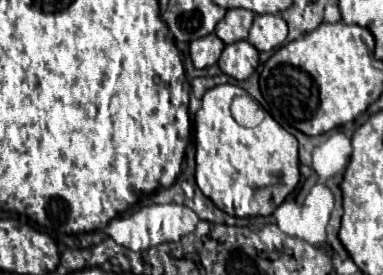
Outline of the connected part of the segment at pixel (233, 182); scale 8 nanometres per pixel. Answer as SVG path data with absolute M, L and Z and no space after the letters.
M222 84L222 86L210 88L202 96L202 106L194 114L194 124L196 124L196 136L194 136L194 140L196 140L196 184L204 192L204 196L208 196L226 214L232 214L238 218L268 216L284 202L284 198L300 182L298 142L270 114L266 114L266 118L256 128L244 128L244 126L236 124L236 120L230 114L230 102L240 92L244 92L240 86Z

